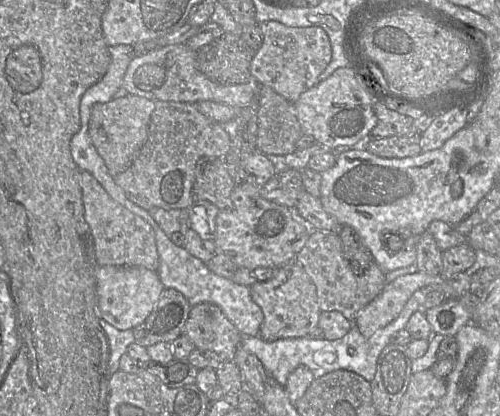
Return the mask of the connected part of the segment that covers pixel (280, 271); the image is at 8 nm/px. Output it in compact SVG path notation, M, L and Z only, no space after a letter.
M294 260L279 267L270 279L252 284L250 295L264 315L259 337L265 341L307 337L315 327L318 327L321 310L316 287L302 266Z

